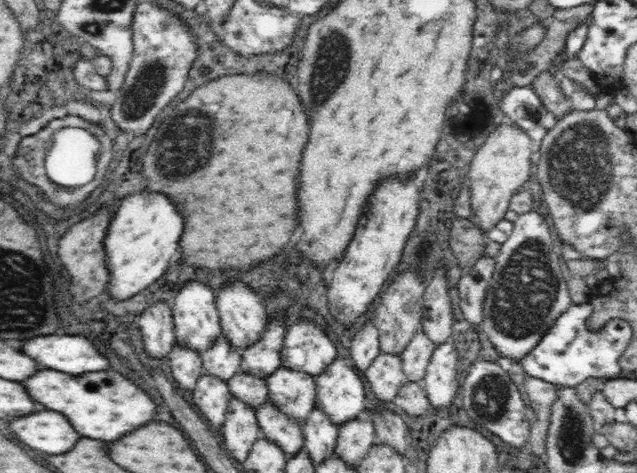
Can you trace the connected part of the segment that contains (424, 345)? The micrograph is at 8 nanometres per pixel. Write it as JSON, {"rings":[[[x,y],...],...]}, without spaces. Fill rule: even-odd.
{"rings":[[[417,330],[409,346],[400,354],[406,380],[421,382],[436,347],[432,339],[427,338],[425,330]]]}

